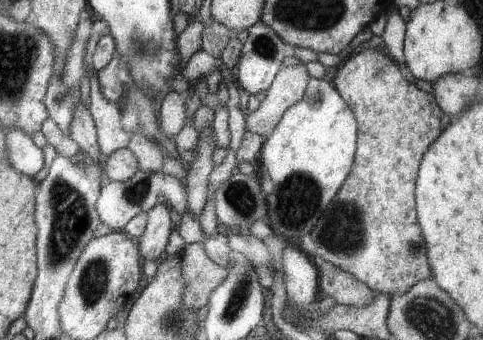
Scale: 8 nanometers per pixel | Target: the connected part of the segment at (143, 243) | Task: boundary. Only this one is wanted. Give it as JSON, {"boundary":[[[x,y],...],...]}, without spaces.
{"boundary":[[[165,202],[145,211],[145,229],[137,238],[137,252],[140,259],[154,261],[164,251],[168,236],[172,232],[169,212]]]}

